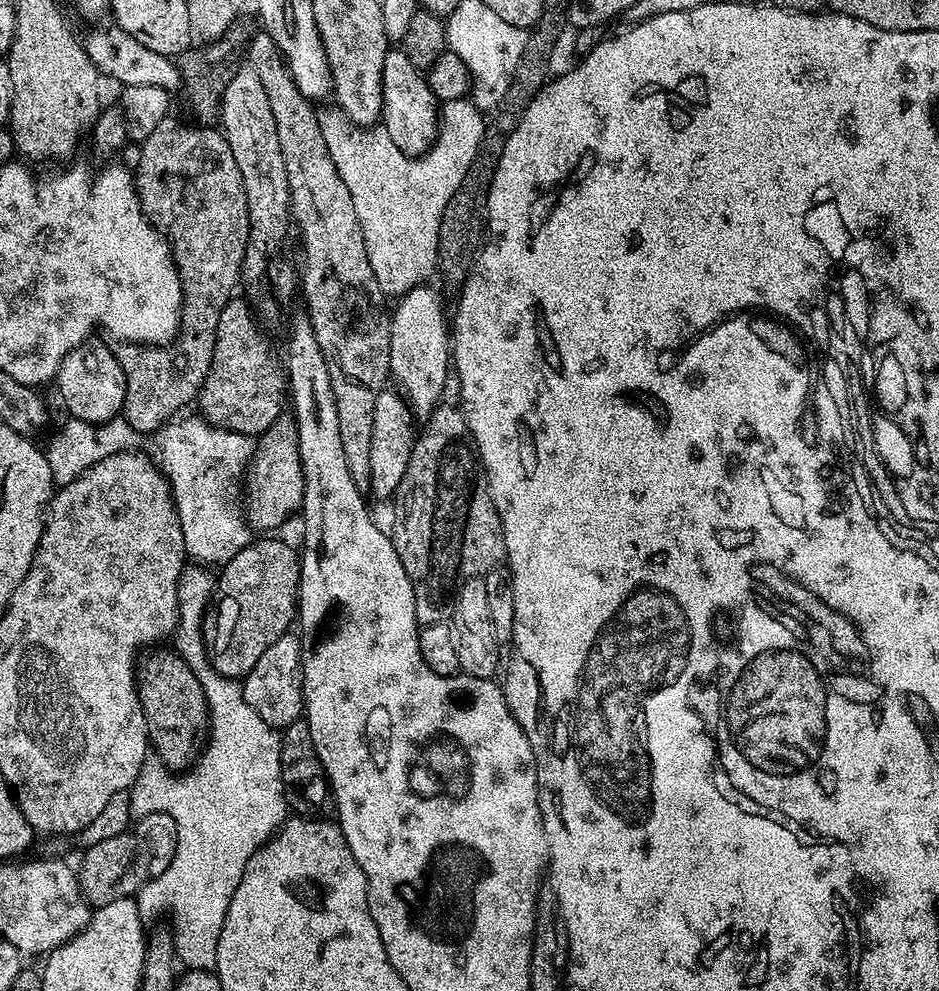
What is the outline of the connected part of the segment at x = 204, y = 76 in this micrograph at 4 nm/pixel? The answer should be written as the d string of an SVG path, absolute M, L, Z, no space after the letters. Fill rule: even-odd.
M237 22L226 29L219 40L209 40L199 46L188 48L178 57L180 83L183 95L188 95L188 104L200 122L216 122L221 119L221 100L228 80L246 60L246 49L252 40L253 25Z

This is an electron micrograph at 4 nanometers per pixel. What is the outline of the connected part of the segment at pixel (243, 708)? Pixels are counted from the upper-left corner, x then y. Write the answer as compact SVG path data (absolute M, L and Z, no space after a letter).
M196 566L187 567L179 580L179 618L180 623L177 624L176 631L173 635L172 642L175 651L187 662L195 672L195 676L202 682L202 690L206 694L206 702L208 703L208 727L210 735L196 761L191 768L177 774L168 769L158 758L149 758L145 760L142 770L138 774L138 778L132 784L130 795L127 797L128 804L132 807L133 817L139 818L142 816L155 817L156 812L161 812L164 816L169 816L170 819L176 823L176 853L172 856L172 861L165 866L164 869L157 871L152 879L147 880L141 886L138 893L138 903L140 905L141 913L145 917L160 916L163 912L169 912L172 915L172 928L170 927L170 935L176 944L176 959L185 969L191 970L194 968L202 968L205 970L215 969L216 959L218 958L218 938L222 934L222 922L226 922L226 914L230 910L230 898L234 898L234 890L238 890L238 882L242 882L242 874L246 870L246 866L250 862L250 858L259 850L259 848L271 840L280 828L283 826L285 820L290 816L290 805L284 794L284 779L282 778L282 762L280 761L280 741L281 737L278 735L277 729L266 723L258 713L255 712L253 706L246 702L243 696L243 687L239 679L231 676L223 676L218 674L210 659L208 659L206 638L202 636L202 616L208 604L210 604L215 589L215 581L212 574L208 574L204 569Z

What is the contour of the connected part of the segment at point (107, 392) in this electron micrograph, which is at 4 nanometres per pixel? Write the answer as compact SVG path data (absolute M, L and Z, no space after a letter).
M96 339L85 340L77 348L71 348L66 358L62 358L62 366L56 371L54 387L60 391L71 419L106 424L115 421L124 411L128 375L122 370L115 351Z

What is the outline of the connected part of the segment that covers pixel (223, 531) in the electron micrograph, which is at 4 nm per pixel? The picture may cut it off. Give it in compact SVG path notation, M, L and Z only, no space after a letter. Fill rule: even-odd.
M199 415L187 416L173 419L155 433L156 448L160 451L158 467L168 480L172 500L176 503L176 513L184 535L185 553L191 559L193 556L200 564L223 566L230 562L230 558L234 558L234 554L238 554L238 550L245 548L254 539L254 532L244 514L242 503L242 477L252 458L254 440L251 436L216 428Z

